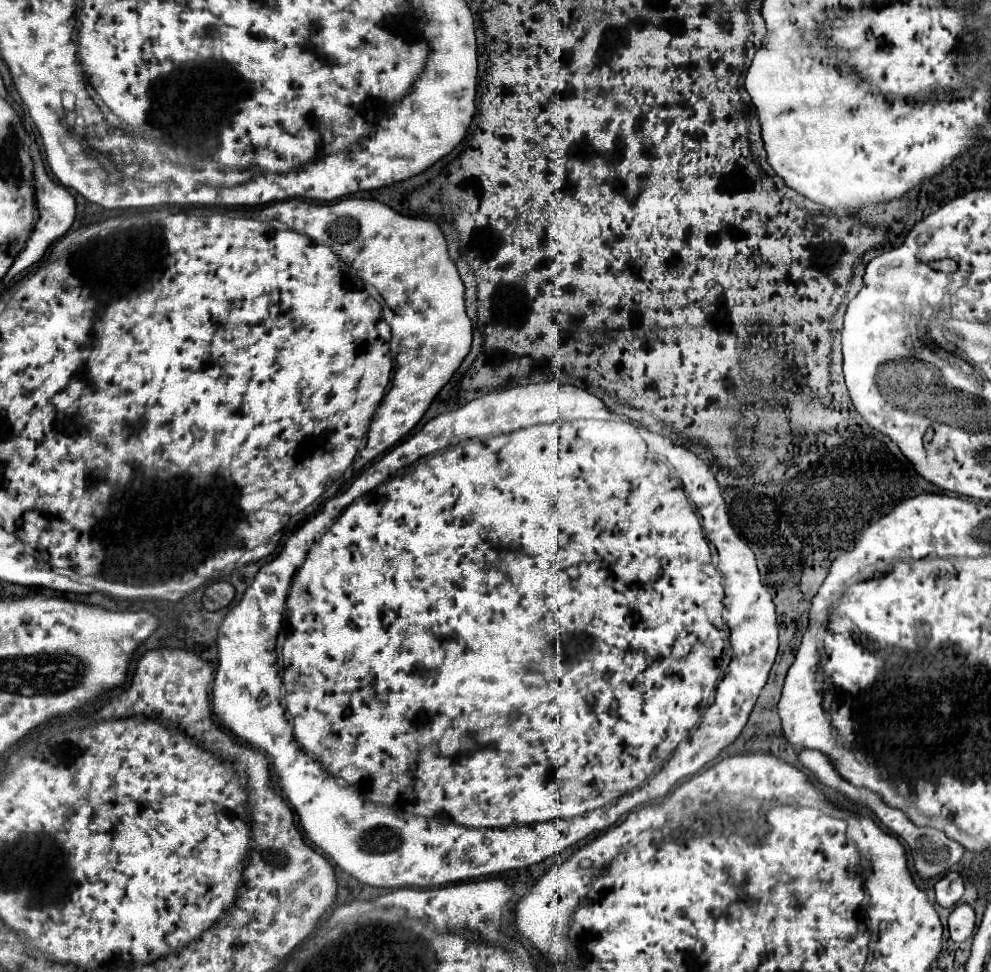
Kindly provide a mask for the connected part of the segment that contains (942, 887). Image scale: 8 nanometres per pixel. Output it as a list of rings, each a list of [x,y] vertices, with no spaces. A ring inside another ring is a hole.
[[[957,872],[945,874],[935,884],[935,894],[937,894],[937,904],[939,906],[943,906],[943,908],[955,906],[963,896],[963,878]]]

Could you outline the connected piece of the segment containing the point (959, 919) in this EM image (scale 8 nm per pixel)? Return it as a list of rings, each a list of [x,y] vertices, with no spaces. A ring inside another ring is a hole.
[[[959,904],[953,908],[951,916],[949,916],[949,936],[955,942],[963,942],[967,940],[973,930],[975,930],[975,912],[971,906],[967,904]]]

